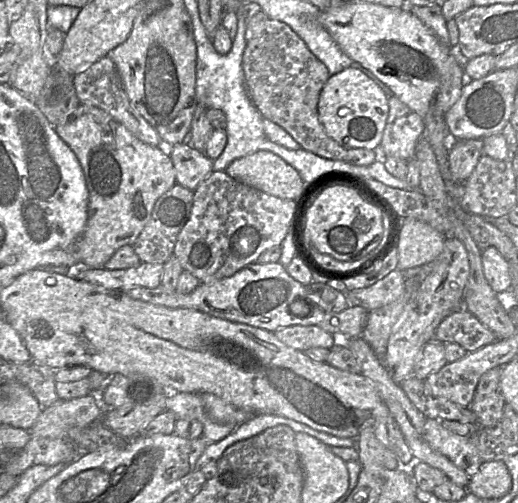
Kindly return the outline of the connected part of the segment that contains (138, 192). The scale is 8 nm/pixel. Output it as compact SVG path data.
M80 104L55 130L77 156L89 192L86 226L76 242L77 259L83 267L102 268L120 247L133 245L149 221L156 201L176 184L175 168L165 146L143 143L97 106Z

